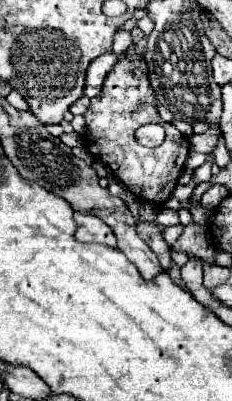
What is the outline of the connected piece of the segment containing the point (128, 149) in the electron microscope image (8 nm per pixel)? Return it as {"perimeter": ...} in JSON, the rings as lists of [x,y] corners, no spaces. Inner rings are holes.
{"perimeter":[[[133,49],[131,53],[123,53],[117,59],[117,65],[109,71],[109,77],[103,81],[101,97],[91,99],[91,107],[85,111],[87,129],[83,133],[83,145],[87,151],[107,167],[111,167],[113,175],[125,183],[129,191],[139,195],[145,201],[153,201],[163,205],[165,199],[177,185],[181,169],[189,157],[189,139],[185,139],[171,123],[165,123],[157,111],[157,97],[149,81],[147,63],[143,53]],[[145,123],[161,123],[165,125],[167,137],[163,145],[149,149],[141,147],[135,139],[135,131]]]}

